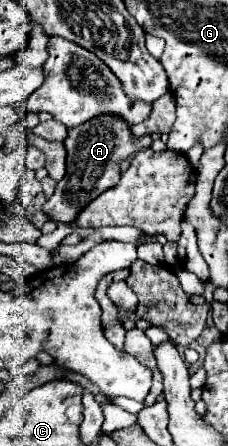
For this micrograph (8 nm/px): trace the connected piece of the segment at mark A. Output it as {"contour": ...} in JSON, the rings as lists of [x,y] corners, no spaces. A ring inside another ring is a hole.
{"contour":[[[99,116],[99,120],[89,120],[79,128],[69,128],[69,136],[65,140],[67,148],[67,174],[61,182],[57,182],[55,192],[43,204],[43,212],[53,222],[73,222],[77,214],[99,194],[119,182],[119,164],[127,156],[151,146],[151,136],[143,136],[135,140],[131,136],[131,128],[123,124],[123,120],[115,120],[113,116]]]}

